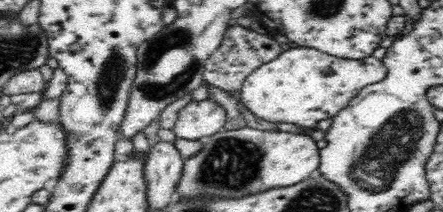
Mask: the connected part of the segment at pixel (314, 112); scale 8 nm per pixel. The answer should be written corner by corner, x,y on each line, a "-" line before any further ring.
296,45
253,70
243,82
239,97
255,115
270,123
290,123
313,130
320,120
332,118
347,107
358,91
384,80
386,75
383,60
373,55
352,60

